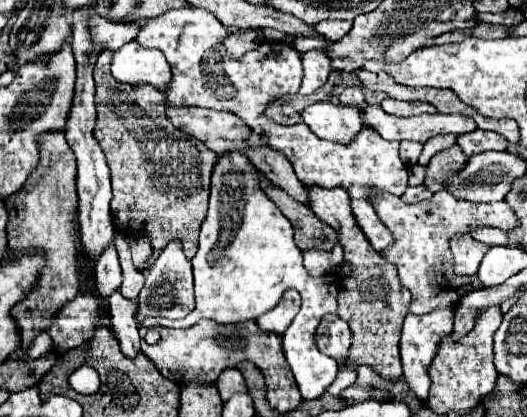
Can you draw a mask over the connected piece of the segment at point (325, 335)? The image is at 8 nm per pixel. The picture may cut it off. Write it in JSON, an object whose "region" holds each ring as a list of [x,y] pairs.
{"region":[[[326,314],[320,320],[316,346],[322,354],[326,354],[334,360],[348,358],[350,342],[352,342],[352,332],[350,332],[348,324],[338,314]]]}

